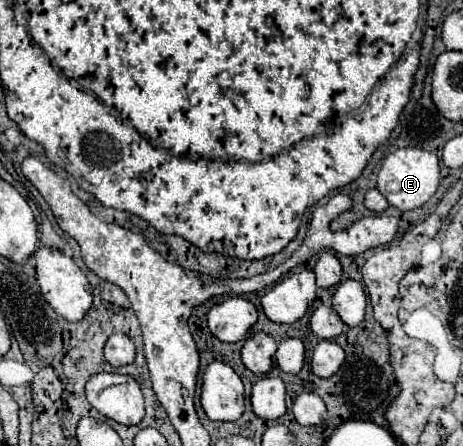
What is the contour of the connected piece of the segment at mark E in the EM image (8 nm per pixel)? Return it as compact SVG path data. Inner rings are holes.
M399 148L389 154L377 174L377 190L387 202L399 210L413 210L423 206L439 186L439 160L433 152L419 148Z

